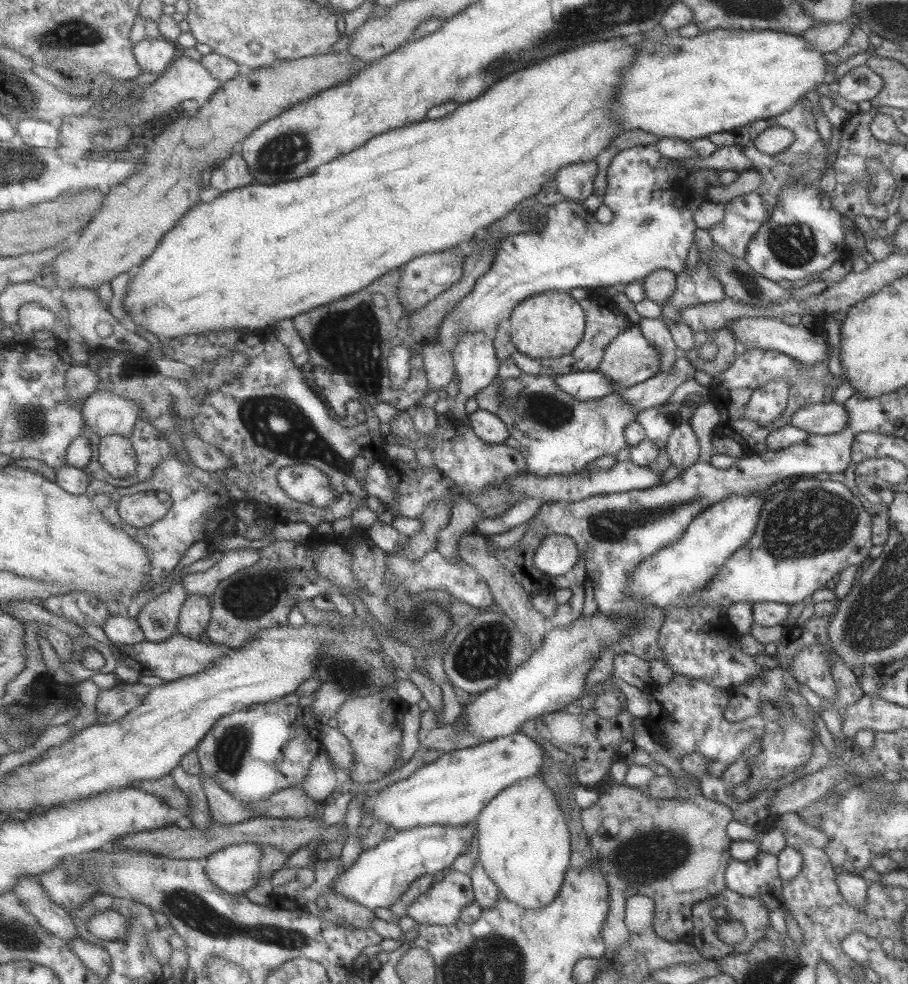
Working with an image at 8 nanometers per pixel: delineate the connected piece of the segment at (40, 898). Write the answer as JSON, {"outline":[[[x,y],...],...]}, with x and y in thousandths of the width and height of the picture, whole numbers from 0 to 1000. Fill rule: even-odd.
{"outline":[[[47,889],[26,890],[22,898],[17,901],[21,913],[55,947],[59,947],[75,958],[84,957],[90,951],[80,929],[55,913],[46,895],[48,895]]]}

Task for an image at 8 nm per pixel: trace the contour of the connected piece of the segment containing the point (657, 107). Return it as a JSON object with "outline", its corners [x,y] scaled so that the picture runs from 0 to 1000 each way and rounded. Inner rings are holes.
{"outline":[[[724,29],[721,37],[707,37],[700,45],[700,60],[698,64],[692,66],[692,71],[687,72],[687,83],[683,84],[681,101],[683,109],[678,109],[678,120],[681,126],[687,133],[709,132],[720,138],[729,140],[751,140],[760,144],[763,141],[775,140],[782,135],[789,134],[809,134],[817,128],[825,127],[827,124],[852,120],[863,113],[870,112],[877,104],[888,95],[900,91],[903,84],[909,83],[912,76],[912,66],[907,54],[896,51],[882,36],[868,35],[868,33],[852,33],[852,30],[808,30],[808,29],[789,29],[779,34],[771,34],[764,39],[749,37],[744,33],[731,34],[730,30]]]}

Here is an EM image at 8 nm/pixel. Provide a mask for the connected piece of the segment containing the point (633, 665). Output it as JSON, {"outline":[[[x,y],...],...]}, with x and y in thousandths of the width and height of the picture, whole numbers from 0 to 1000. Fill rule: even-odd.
{"outline":[[[689,663],[682,665],[677,667],[675,679],[676,687],[706,701],[720,695],[716,685],[715,672],[704,667]]]}

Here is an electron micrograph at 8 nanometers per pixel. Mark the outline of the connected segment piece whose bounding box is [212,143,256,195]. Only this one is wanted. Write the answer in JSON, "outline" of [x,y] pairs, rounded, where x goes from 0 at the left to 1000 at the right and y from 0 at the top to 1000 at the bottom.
{"outline":[[[269,145],[261,148],[254,162],[242,163],[233,177],[233,191],[241,197],[282,186],[282,178],[269,160]]]}

